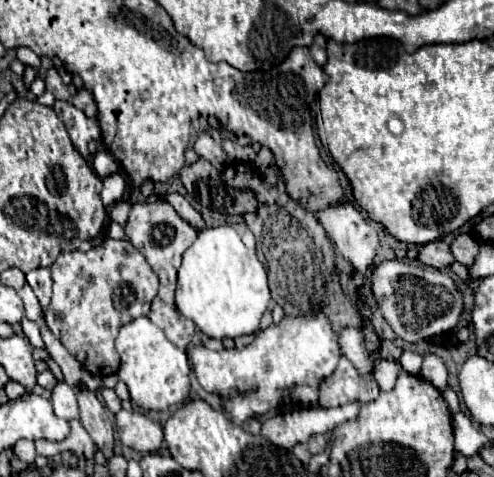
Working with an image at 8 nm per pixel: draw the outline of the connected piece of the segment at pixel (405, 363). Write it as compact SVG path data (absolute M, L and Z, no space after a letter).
M404 352L404 354L400 356L400 364L402 364L402 368L404 368L406 372L418 374L418 372L420 372L420 366L422 366L422 356L416 354L416 352Z

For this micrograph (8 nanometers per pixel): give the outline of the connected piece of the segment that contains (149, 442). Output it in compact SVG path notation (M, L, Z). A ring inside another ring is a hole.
M120 410L116 414L120 442L138 452L158 452L164 442L164 430L158 422L140 412Z

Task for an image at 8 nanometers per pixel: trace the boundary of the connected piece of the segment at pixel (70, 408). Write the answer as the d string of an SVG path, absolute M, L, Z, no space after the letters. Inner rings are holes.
M58 382L56 388L52 390L52 404L54 404L54 414L64 420L78 420L78 400L76 392L66 384Z

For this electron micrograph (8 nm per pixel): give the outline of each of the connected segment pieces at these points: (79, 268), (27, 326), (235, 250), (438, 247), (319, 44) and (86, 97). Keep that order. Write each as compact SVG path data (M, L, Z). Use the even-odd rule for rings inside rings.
M106 238L102 246L96 246L90 252L60 252L50 270L54 294L46 310L48 328L90 374L116 374L120 368L118 352L114 348L118 330L148 314L158 292L158 276L150 264L146 264L142 252L138 252L128 240L114 238Z
M24 317L21 321L22 329L33 347L45 348L38 326L31 320Z
M232 226L200 230L196 242L184 252L178 270L176 308L190 318L200 332L222 340L254 334L260 328L260 318L268 302L270 290L266 270L256 250L246 248Z
M434 240L434 242L428 242L420 248L418 260L426 266L442 270L442 268L448 268L454 262L454 256L450 252L450 246L444 240Z
M318 34L310 46L310 54L316 60L316 64L324 66L326 64L326 38L322 34Z
M80 88L76 94L70 96L70 102L80 108L86 116L96 116L96 102L94 102L94 96L86 90L86 88Z

